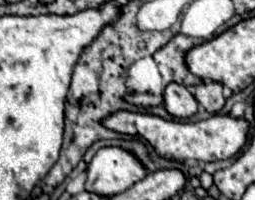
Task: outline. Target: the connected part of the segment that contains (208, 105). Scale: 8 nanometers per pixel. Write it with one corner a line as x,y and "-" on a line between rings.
205,81
205,83
197,85
195,87
195,99
209,113
219,113
223,109
223,105
225,105
223,87
221,87
221,83
215,83
215,81

